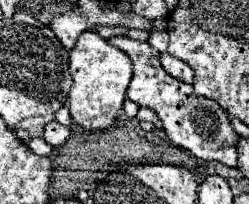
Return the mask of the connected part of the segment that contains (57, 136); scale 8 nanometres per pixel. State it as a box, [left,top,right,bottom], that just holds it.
[43,121,69,147]

